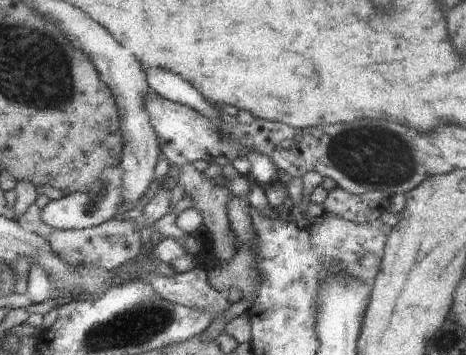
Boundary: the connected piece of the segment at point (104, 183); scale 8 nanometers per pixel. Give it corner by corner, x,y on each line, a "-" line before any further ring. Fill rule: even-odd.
122,163
118,167
108,167
102,171
94,189
89,193
76,192
72,195
64,195
62,199
52,200
41,213
41,219
53,229
83,230
102,225
113,220
120,214
120,205
126,203
124,197
124,167

